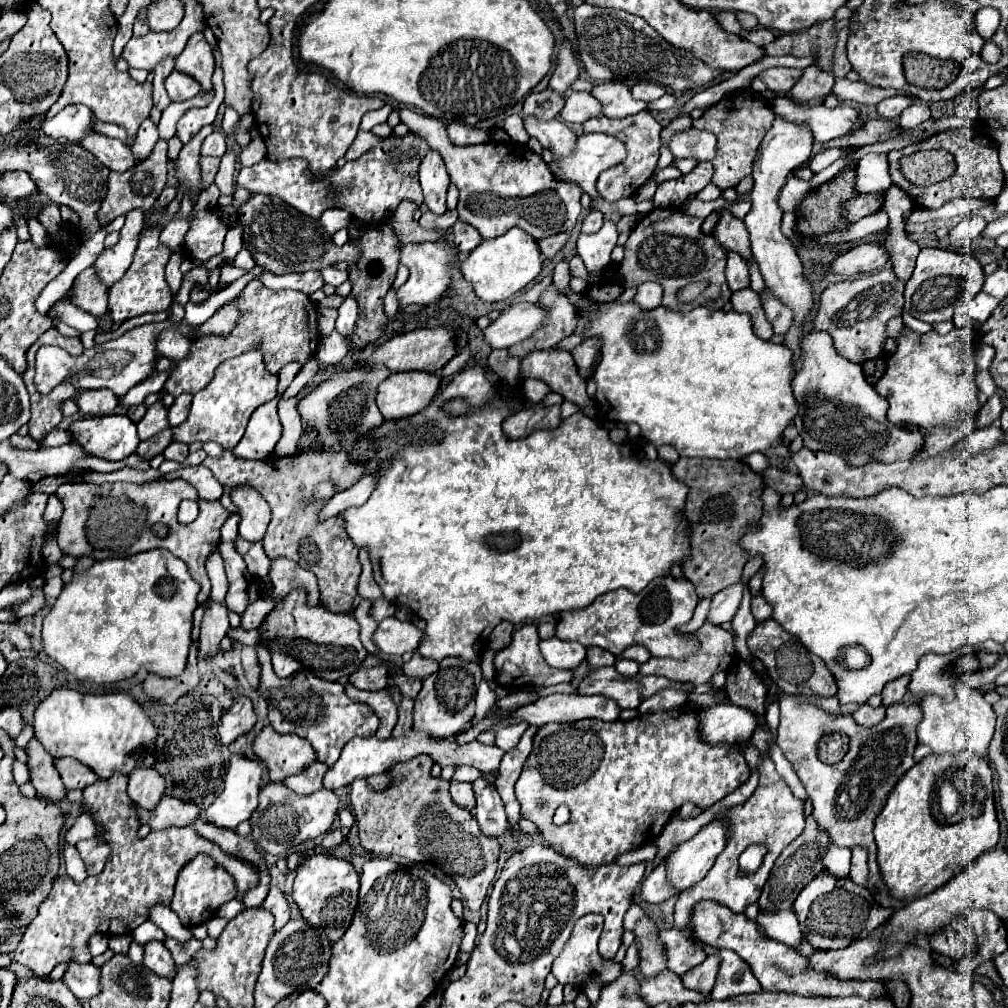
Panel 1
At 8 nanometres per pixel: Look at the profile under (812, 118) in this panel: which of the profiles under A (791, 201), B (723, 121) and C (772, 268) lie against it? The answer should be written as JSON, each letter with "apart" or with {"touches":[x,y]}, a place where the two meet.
{"A":"apart","B":{"touches":[771,108]},"C":{"touches":[800,126]}}

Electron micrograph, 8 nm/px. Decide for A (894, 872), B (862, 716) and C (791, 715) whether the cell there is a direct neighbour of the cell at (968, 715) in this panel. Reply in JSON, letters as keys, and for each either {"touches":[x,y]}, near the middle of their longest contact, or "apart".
{"A":{"touches":[958,753]},"B":"apart","C":{"touches":[919,722]}}

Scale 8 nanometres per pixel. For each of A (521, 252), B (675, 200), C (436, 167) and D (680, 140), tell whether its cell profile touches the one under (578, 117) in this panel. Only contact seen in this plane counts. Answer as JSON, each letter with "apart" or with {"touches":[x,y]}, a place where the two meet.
{"A":"apart","B":"apart","C":"apart","D":"apart"}

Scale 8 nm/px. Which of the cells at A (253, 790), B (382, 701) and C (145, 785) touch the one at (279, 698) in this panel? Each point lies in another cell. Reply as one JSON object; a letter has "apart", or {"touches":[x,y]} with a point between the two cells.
{"A":"apart","B":{"touches":[366,706]},"C":"apart"}

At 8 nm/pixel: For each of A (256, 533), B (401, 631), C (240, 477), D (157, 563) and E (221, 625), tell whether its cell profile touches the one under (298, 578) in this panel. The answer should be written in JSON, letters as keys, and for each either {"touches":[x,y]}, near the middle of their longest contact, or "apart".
{"A":"apart","B":"apart","C":{"touches":[304,568]},"D":"apart","E":"apart"}

